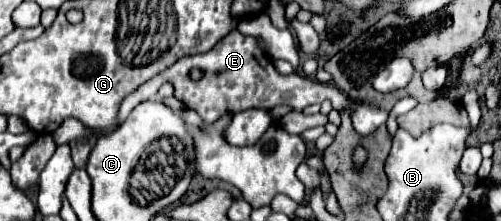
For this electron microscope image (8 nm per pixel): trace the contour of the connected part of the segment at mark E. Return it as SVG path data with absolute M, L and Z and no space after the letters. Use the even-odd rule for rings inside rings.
M234 31L228 37L224 37L212 51L202 53L202 55L182 57L172 67L168 67L166 71L162 71L154 79L143 83L136 93L128 95L122 103L122 107L120 107L120 115L118 115L120 123L126 119L126 115L136 105L155 95L160 85L166 83L166 81L174 85L174 97L180 99L182 103L186 103L190 109L194 109L202 117L202 121L208 123L208 125L218 121L218 117L224 117L226 113L238 113L238 111L246 111L246 109L252 109L252 107L272 109L276 105L288 105L288 107L294 107L294 109L302 111L304 107L314 105L314 103L320 105L322 101L330 101L332 109L336 109L338 113L354 107L350 117L352 117L352 125L354 125L356 133L360 133L360 135L368 135L368 133L376 131L388 119L388 111L378 109L376 105L372 105L368 101L350 99L346 93L336 89L334 85L312 81L312 79L308 79L304 75L298 75L298 73L280 75L274 69L270 57L260 49L256 37L244 37L240 31ZM192 69L202 69L204 77L200 81L190 79Z

